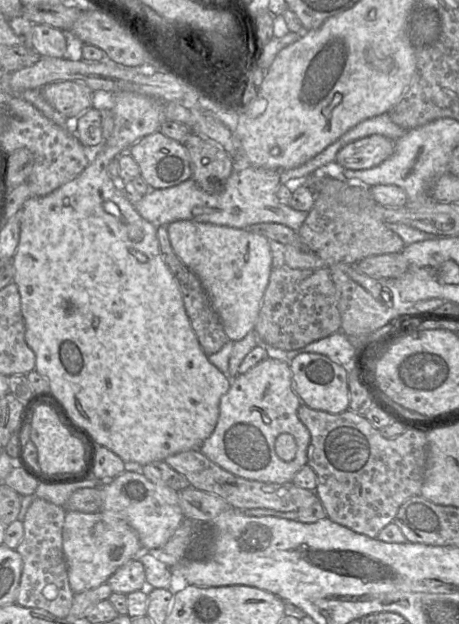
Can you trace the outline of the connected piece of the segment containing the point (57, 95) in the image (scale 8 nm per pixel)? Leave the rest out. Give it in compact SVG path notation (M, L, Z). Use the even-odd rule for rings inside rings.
M56 81L40 88L42 97L66 118L77 118L92 106L93 91L84 83Z

